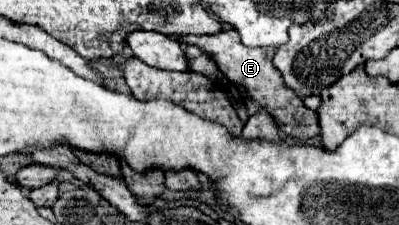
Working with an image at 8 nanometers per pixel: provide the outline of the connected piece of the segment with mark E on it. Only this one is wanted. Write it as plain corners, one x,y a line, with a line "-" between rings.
227,30
227,32
219,32
219,34
203,34
203,36
195,36
195,34
187,34
187,36
169,36
175,38
179,42
185,42
189,46
197,46
199,50
207,52
207,56
211,56
211,60
217,64
217,68
239,88
239,94
249,110
249,114
257,112
259,108
265,108
277,122
277,126
281,128
283,134
297,138
299,142
305,140
315,140
319,136
319,122
317,122
317,112
305,108
303,100
299,98
299,94
295,94
293,90
287,90
287,86
283,84
281,74
275,70
275,66
271,64
275,48
249,48
243,46
237,30

